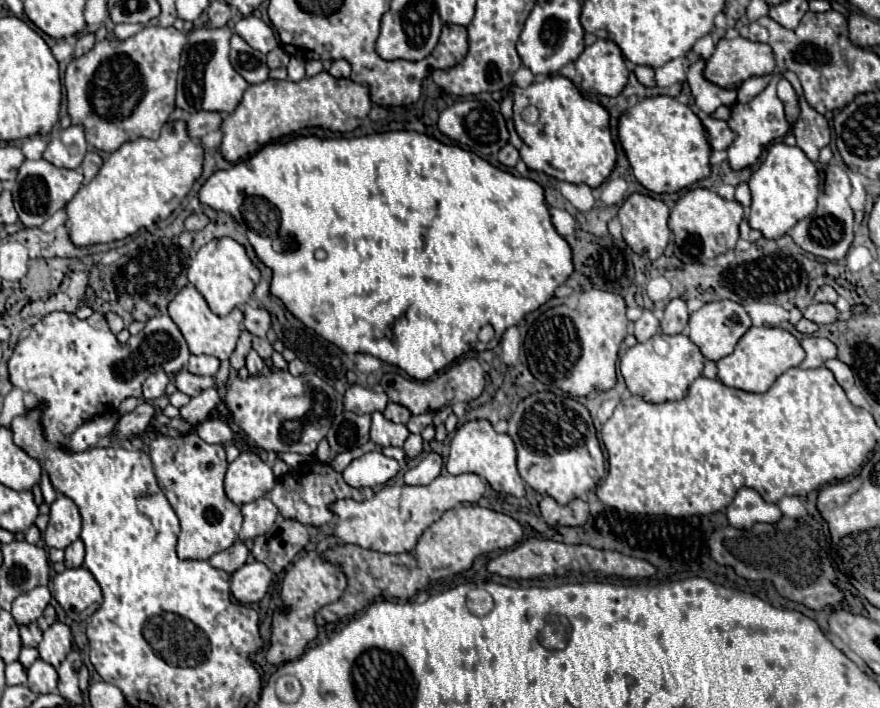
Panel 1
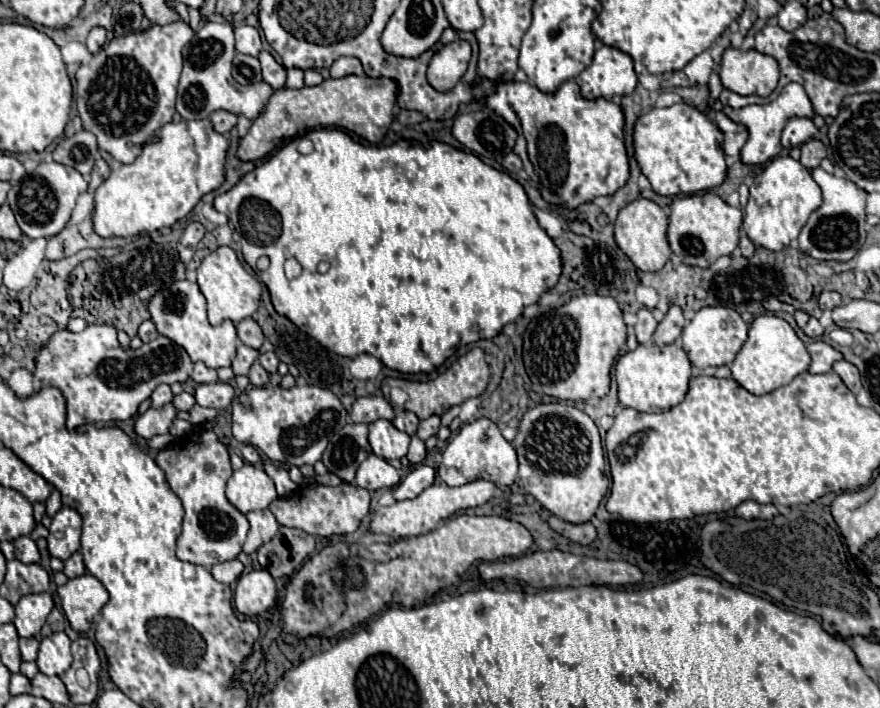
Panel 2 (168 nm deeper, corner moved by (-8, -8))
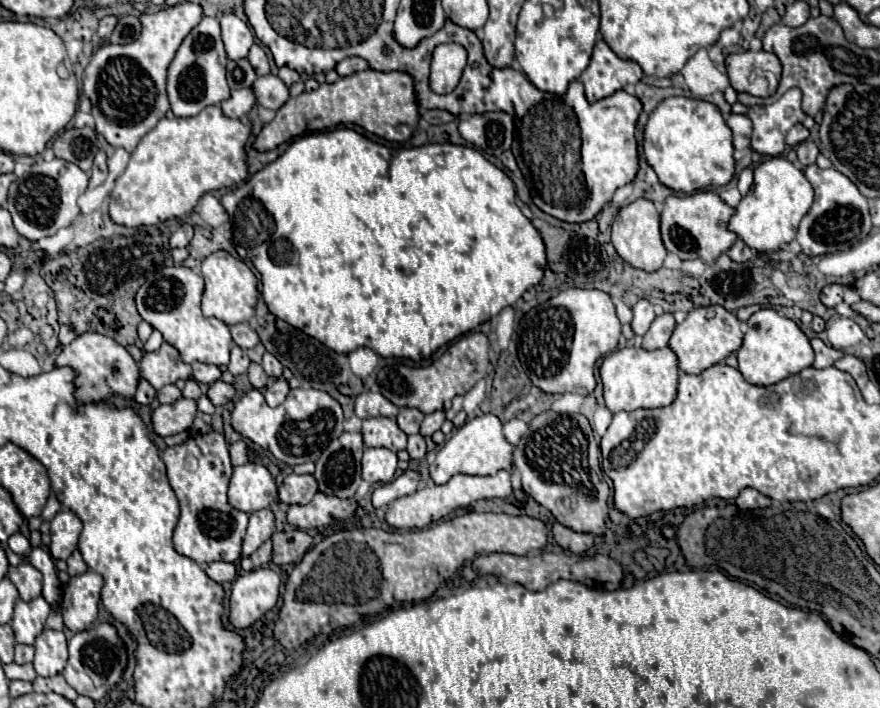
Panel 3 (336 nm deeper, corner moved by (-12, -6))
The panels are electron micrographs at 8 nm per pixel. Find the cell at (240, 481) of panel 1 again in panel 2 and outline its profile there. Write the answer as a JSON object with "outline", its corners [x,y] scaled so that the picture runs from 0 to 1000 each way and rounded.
{"outline":[[[280,654],[259,677],[257,702],[273,725],[284,725],[302,719],[316,699],[309,674],[298,660]]]}

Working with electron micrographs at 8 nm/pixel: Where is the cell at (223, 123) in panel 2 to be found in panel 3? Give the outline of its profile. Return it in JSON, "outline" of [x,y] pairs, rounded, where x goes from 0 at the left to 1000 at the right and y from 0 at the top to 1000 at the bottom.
{"outline":[[[286,123],[282,126],[268,126],[261,131],[261,140],[252,143],[252,157],[259,162],[259,165],[266,165],[266,168],[275,168],[284,160],[284,154],[291,148],[291,137],[289,137],[289,129]]]}

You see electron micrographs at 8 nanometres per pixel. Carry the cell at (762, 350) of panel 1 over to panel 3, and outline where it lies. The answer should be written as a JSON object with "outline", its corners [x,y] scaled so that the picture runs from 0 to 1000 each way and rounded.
{"outline":[[[864,436],[850,453],[850,468],[839,493],[839,524],[855,544],[880,544],[911,521],[920,518],[925,510],[925,496],[920,490],[914,468],[895,448],[882,442],[880,436]]]}

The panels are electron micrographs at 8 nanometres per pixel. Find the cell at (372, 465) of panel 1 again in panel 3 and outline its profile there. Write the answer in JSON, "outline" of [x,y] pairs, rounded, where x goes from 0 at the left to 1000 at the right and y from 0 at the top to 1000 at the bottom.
{"outline":[[[439,631],[414,634],[411,643],[411,677],[418,682],[441,682],[448,677],[452,645]]]}

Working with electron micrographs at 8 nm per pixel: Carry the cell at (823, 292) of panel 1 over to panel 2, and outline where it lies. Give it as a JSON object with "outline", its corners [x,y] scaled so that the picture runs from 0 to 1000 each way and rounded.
{"outline":[[[936,411],[932,417],[930,428],[932,428],[932,436],[948,436],[948,434],[957,431],[957,422],[955,422],[955,417],[950,411]]]}

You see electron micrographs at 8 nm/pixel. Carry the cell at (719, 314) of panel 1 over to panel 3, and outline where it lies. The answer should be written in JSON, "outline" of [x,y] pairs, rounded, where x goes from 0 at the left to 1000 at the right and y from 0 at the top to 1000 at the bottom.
{"outline":[[[807,431],[784,439],[780,451],[766,462],[759,490],[766,496],[770,507],[770,521],[791,530],[814,513],[820,513],[830,499],[839,496],[843,487],[843,476],[845,470],[841,465],[839,448],[818,431]]]}

